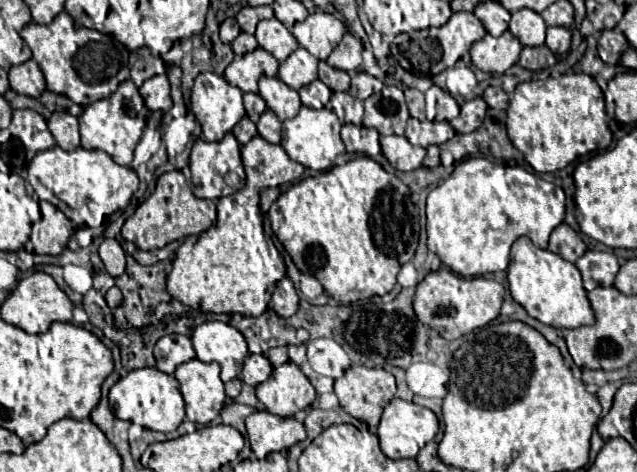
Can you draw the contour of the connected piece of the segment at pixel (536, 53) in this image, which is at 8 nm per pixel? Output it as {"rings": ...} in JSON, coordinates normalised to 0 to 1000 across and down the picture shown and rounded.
{"rings":[[[823,97],[816,110],[816,127],[813,136],[826,148],[851,148],[851,144],[863,144],[873,136],[873,119],[857,102],[857,97]]]}

